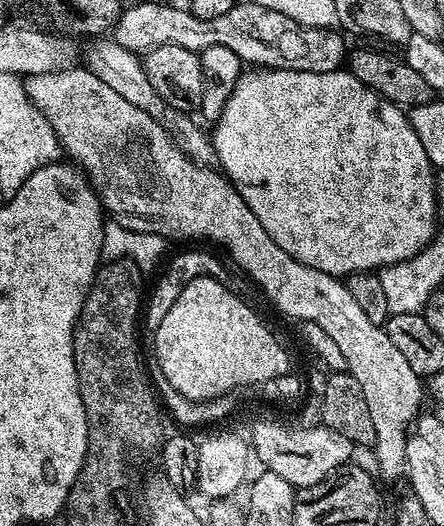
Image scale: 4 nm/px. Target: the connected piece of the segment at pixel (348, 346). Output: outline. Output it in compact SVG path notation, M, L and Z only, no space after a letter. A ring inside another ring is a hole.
M71 64L65 68L55 68L44 72L43 74L35 74L25 79L26 91L34 104L42 112L46 119L52 124L52 128L58 134L58 145L63 151L66 150L71 154L69 157L84 171L87 178L90 179L95 190L98 191L98 198L102 201L105 213L109 215L113 221L119 226L124 226L128 230L136 232L144 232L145 234L161 234L167 239L173 238L207 238L210 242L215 242L218 246L223 246L230 253L230 258L266 293L266 298L283 314L286 318L298 318L301 323L315 322L320 324L320 328L324 328L324 332L328 332L328 336L332 336L332 340L336 340L336 344L340 344L340 352L344 355L348 367L348 373L356 380L356 384L360 384L360 389L364 391L364 400L368 403L368 412L372 415L372 424L374 425L374 441L372 449L374 449L374 458L378 461L377 473L383 474L386 478L402 478L406 468L406 440L410 436L410 427L413 426L415 418L419 417L422 406L422 392L424 396L423 379L416 373L412 372L408 360L396 348L396 344L392 344L392 340L388 340L385 329L379 323L368 320L368 312L364 312L364 308L360 308L360 304L356 304L356 300L352 296L352 292L348 292L345 281L341 277L329 274L328 272L320 272L316 268L306 266L300 260L296 260L292 256L288 256L288 252L284 252L284 248L280 248L280 244L276 244L276 240L272 240L272 236L268 236L268 232L264 232L264 224L260 224L260 220L256 220L256 212L252 212L252 208L248 208L248 204L244 204L244 200L240 196L238 189L230 183L226 174L219 172L217 169L211 168L206 164L193 162L170 135L169 130L162 125L159 119L153 118L144 108L138 108L136 104L126 100L124 96L120 96L120 92L115 92L113 88L108 88L108 84L104 84L104 80L100 80L100 76L96 76L85 65L77 66Z

